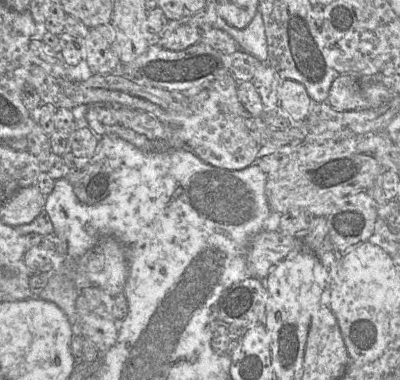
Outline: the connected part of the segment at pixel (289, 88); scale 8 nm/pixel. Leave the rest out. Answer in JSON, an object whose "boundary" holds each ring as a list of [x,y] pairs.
{"boundary":[[[284,79],[279,85],[279,106],[295,122],[304,122],[309,115],[313,100],[299,82]]]}

